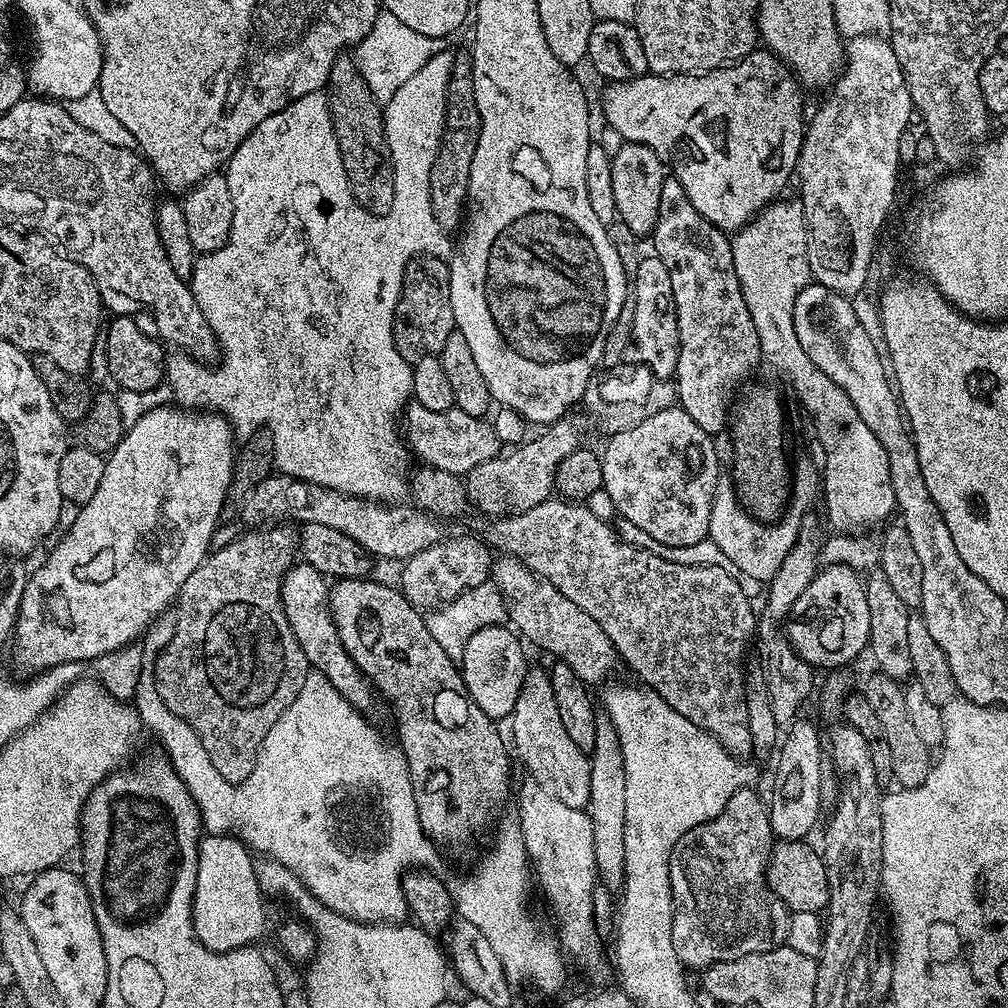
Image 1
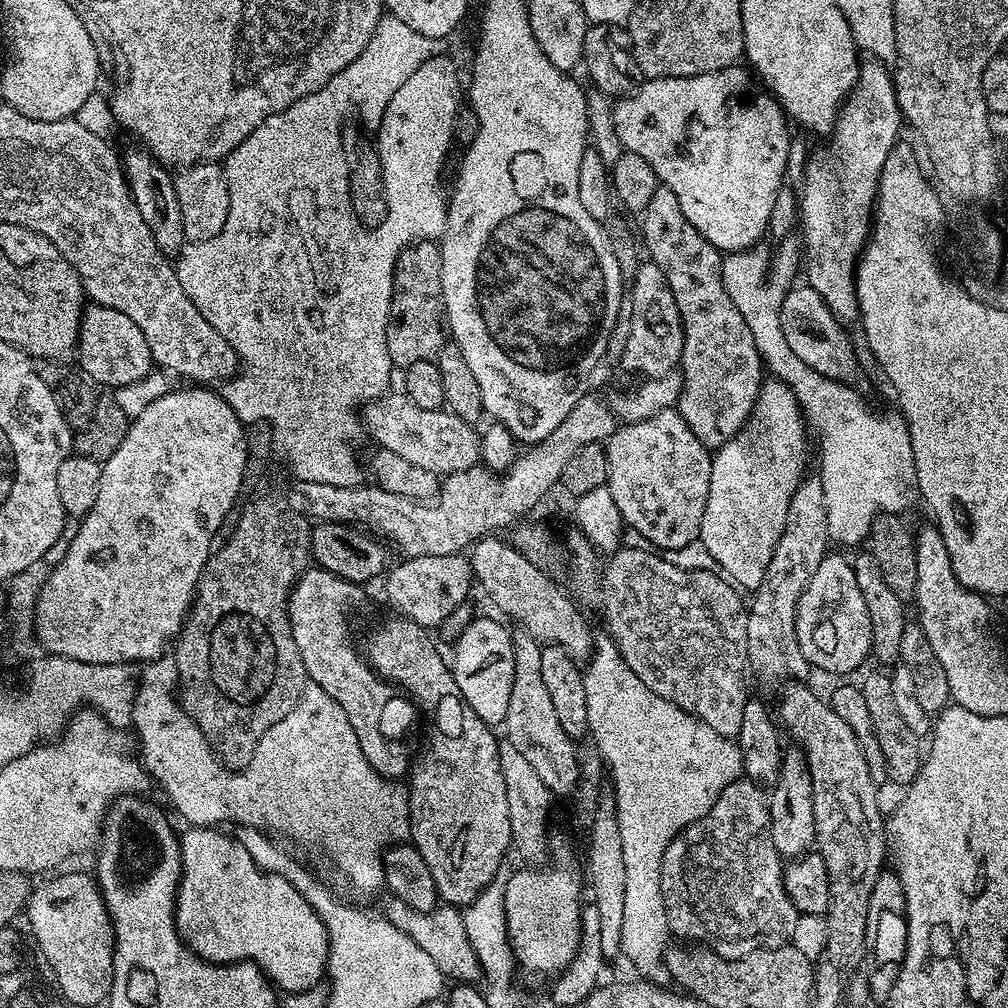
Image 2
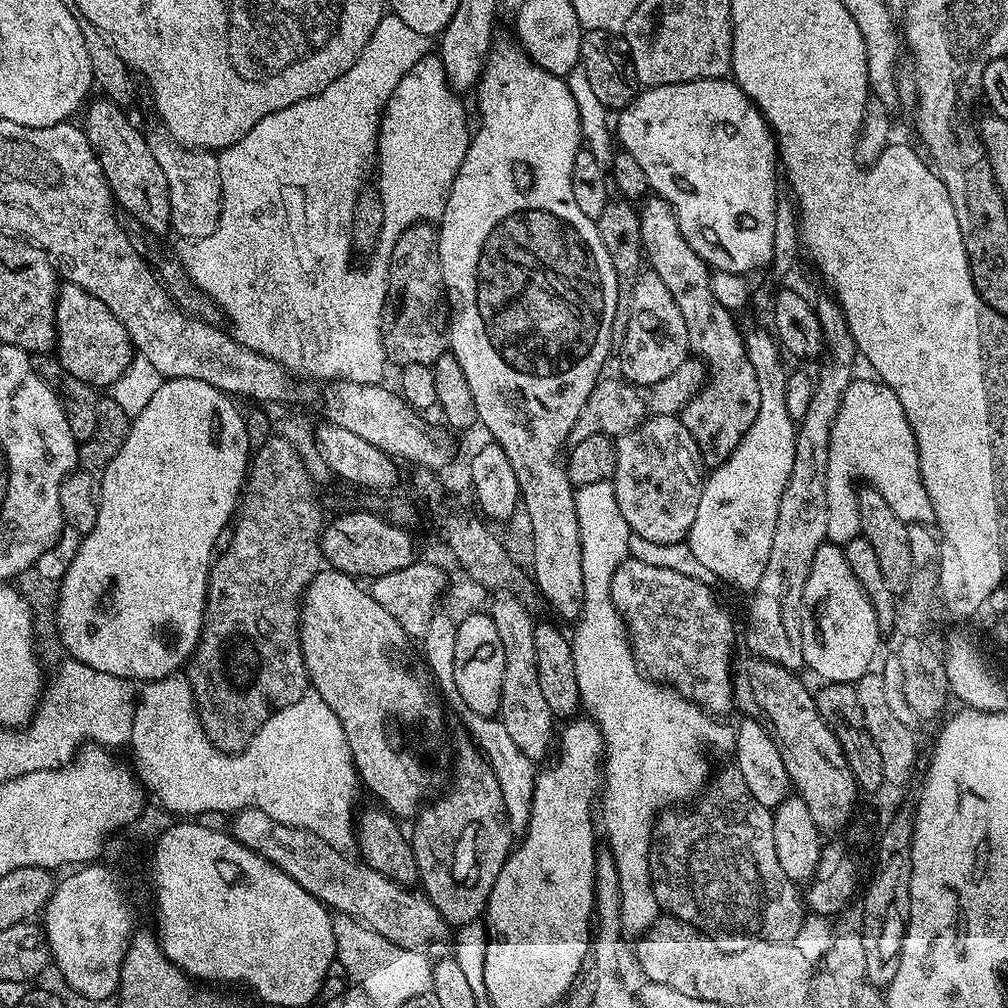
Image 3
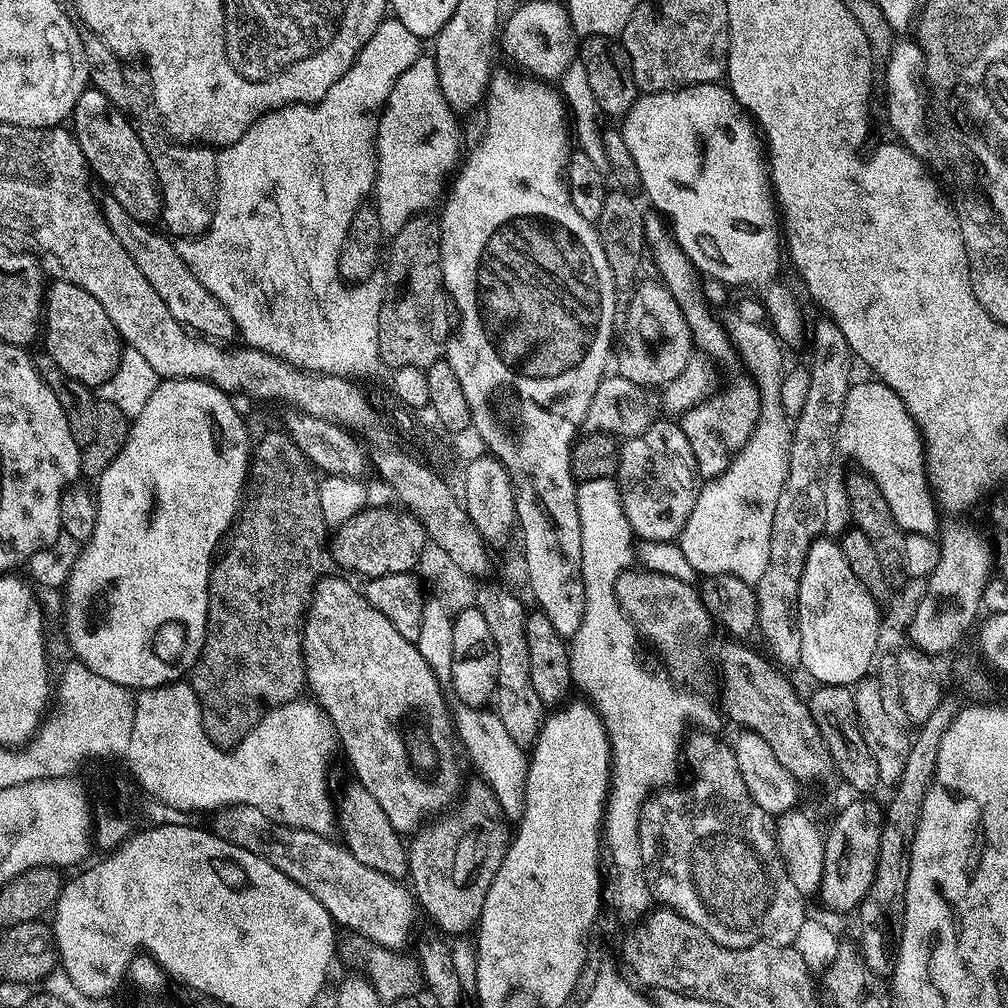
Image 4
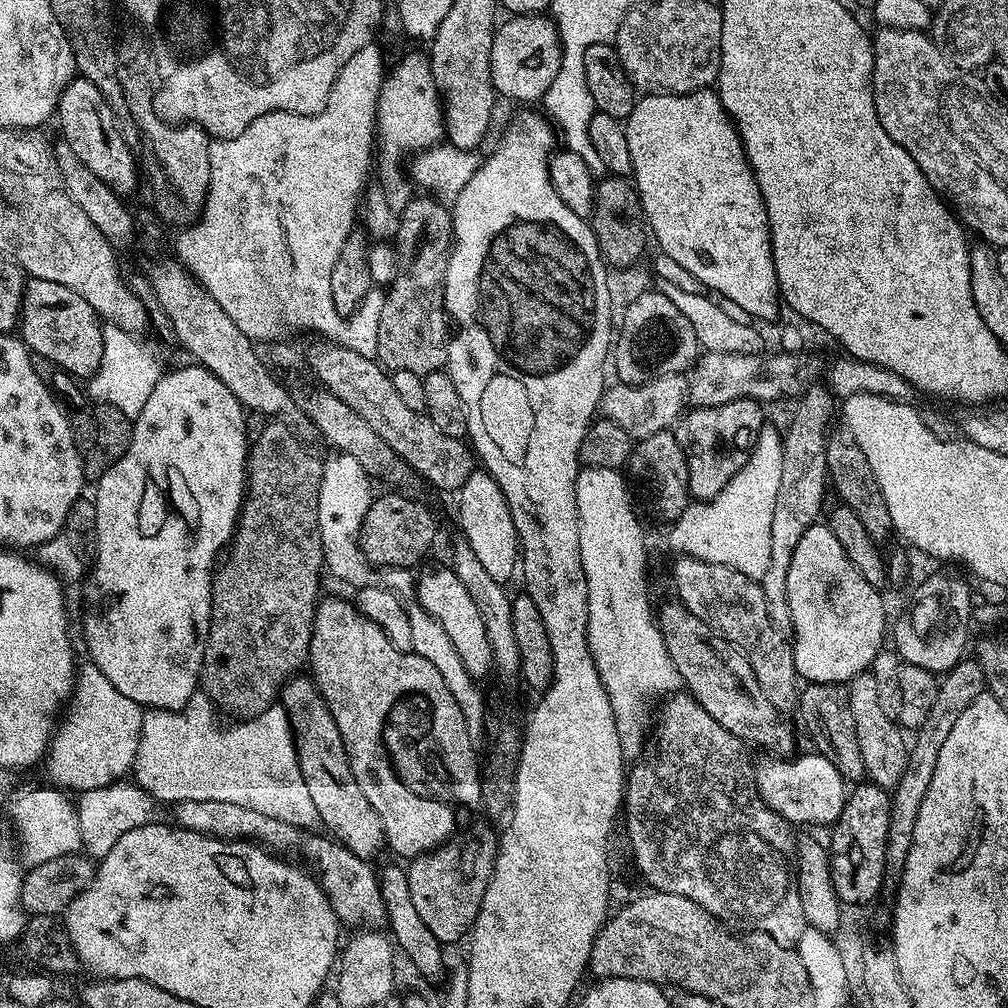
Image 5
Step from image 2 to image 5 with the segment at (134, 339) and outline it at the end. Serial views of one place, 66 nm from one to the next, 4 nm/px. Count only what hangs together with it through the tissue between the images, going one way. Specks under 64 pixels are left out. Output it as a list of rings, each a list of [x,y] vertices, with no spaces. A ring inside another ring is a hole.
[[[46,279],[25,281],[18,330],[29,351],[35,355],[50,358],[65,372],[72,368],[97,371],[103,356],[103,329],[93,306],[77,291]]]

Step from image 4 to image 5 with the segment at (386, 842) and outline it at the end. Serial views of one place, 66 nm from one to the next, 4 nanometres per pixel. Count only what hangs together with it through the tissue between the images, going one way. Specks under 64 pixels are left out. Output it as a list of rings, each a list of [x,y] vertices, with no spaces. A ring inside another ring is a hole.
[[[305,674],[301,680],[292,682],[286,690],[286,702],[288,720],[296,740],[299,768],[309,787],[310,798],[317,807],[321,825],[326,826],[329,829],[326,830],[356,857],[371,861],[376,851],[385,843],[382,820],[354,779],[345,743],[342,742],[337,723],[317,690],[315,681]]]

